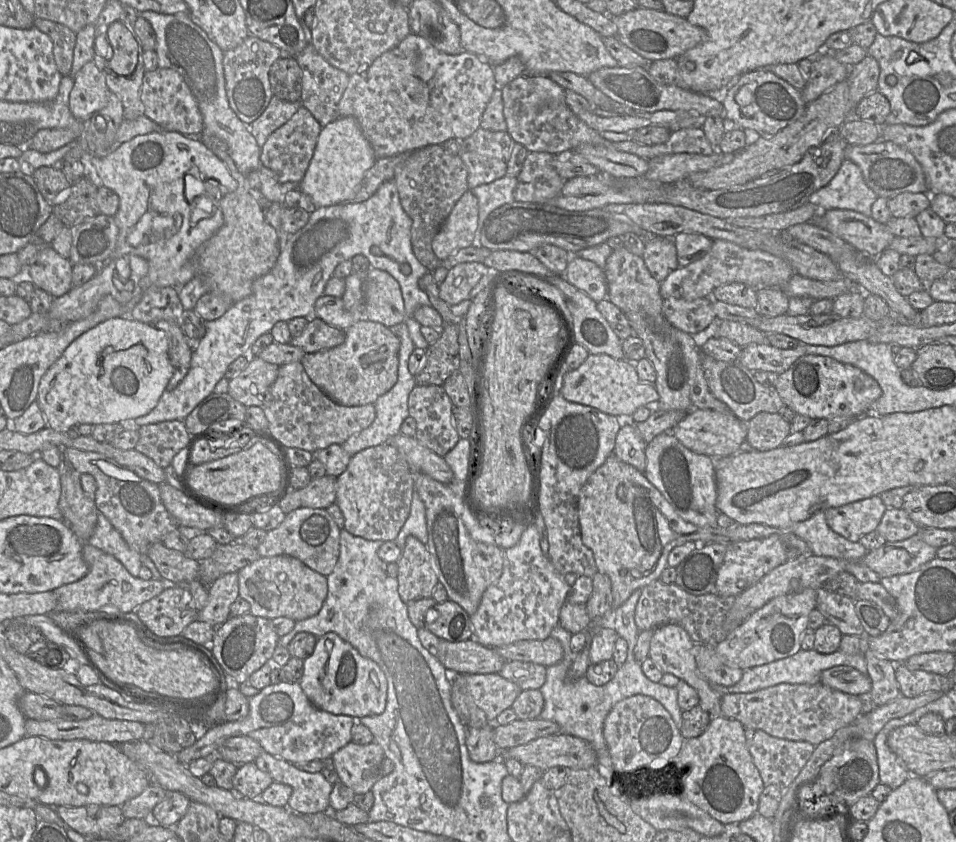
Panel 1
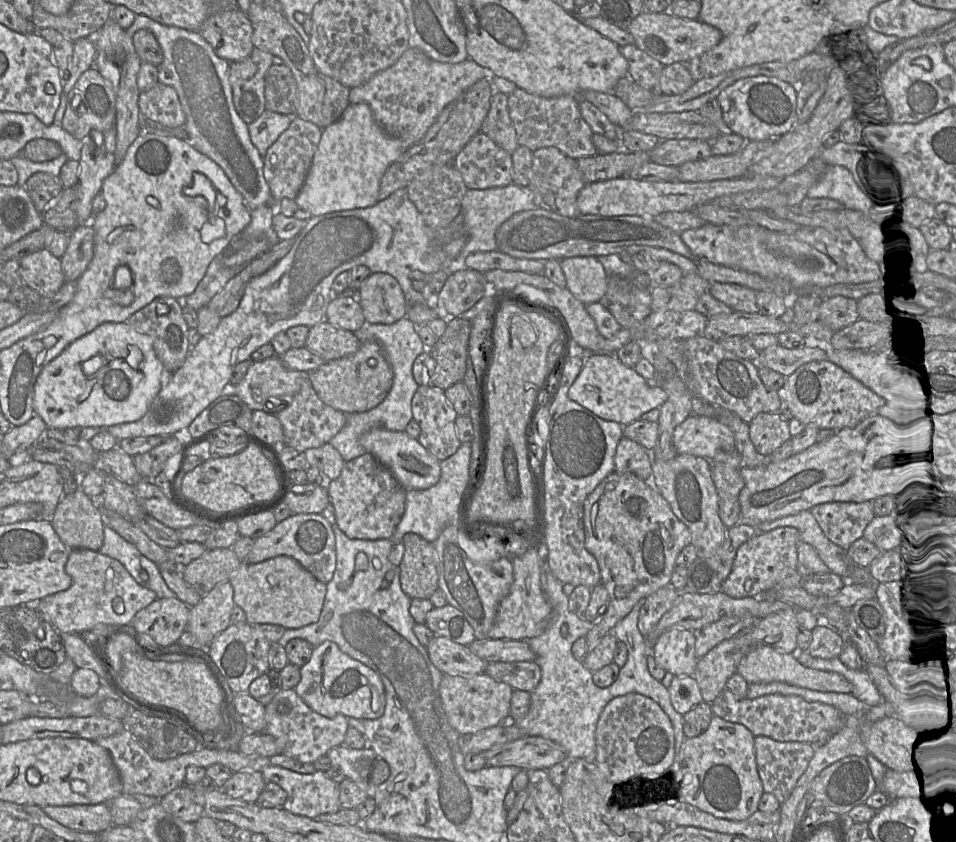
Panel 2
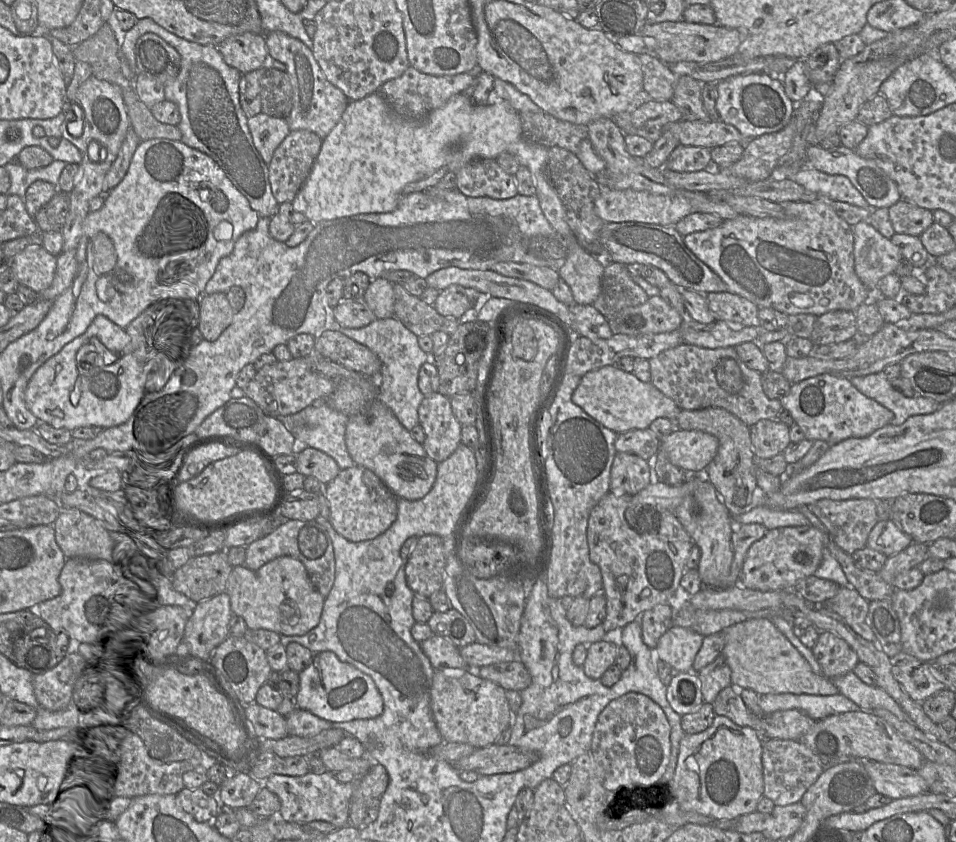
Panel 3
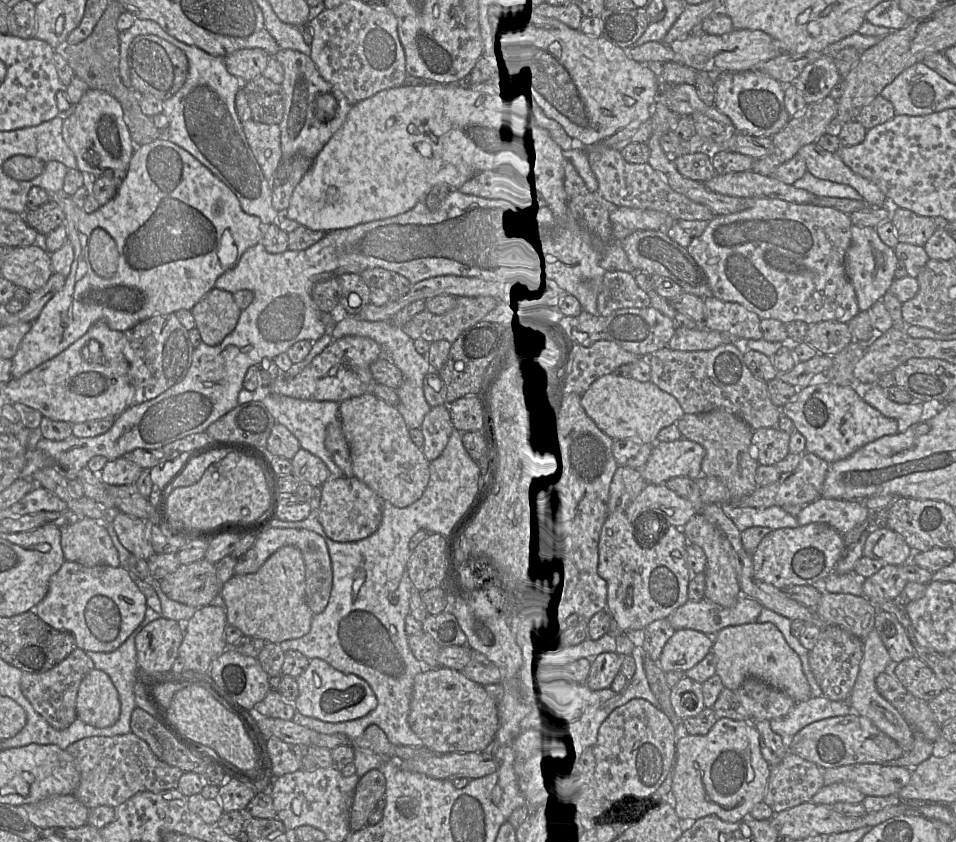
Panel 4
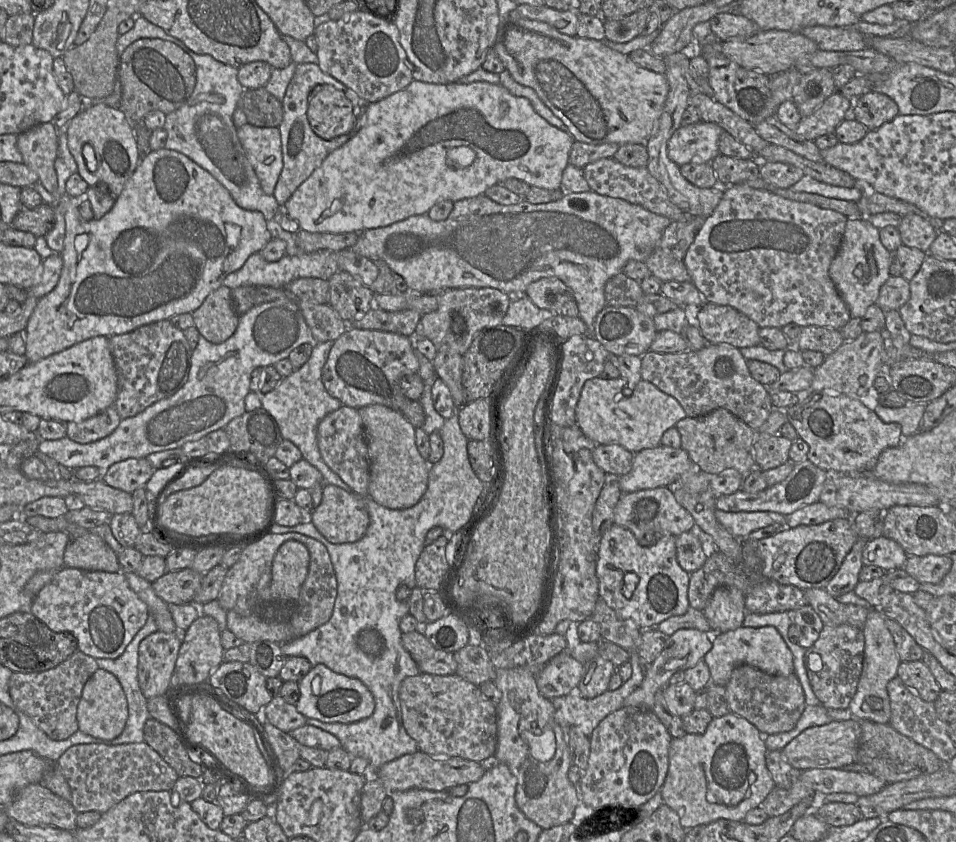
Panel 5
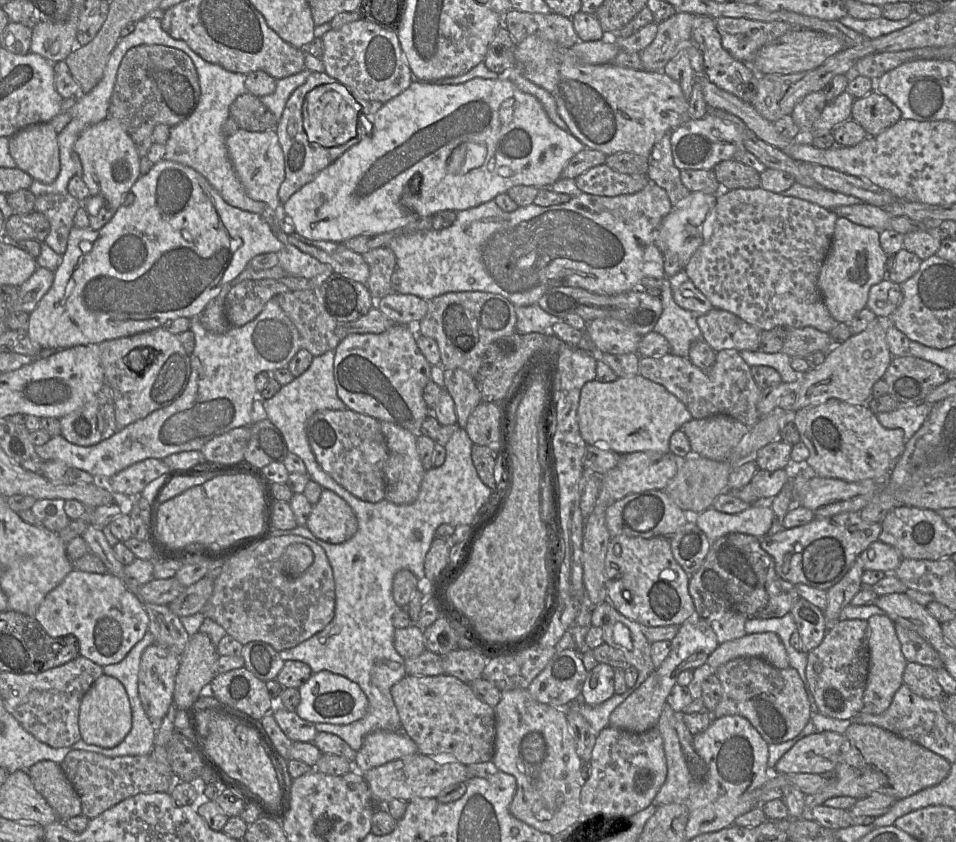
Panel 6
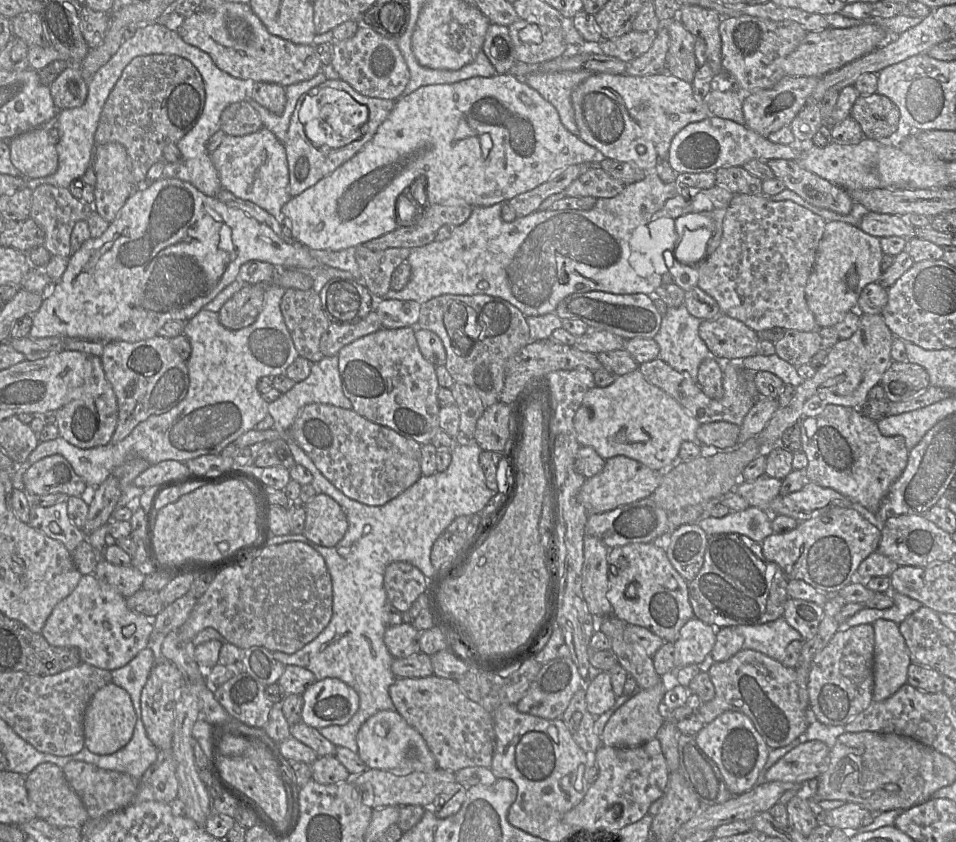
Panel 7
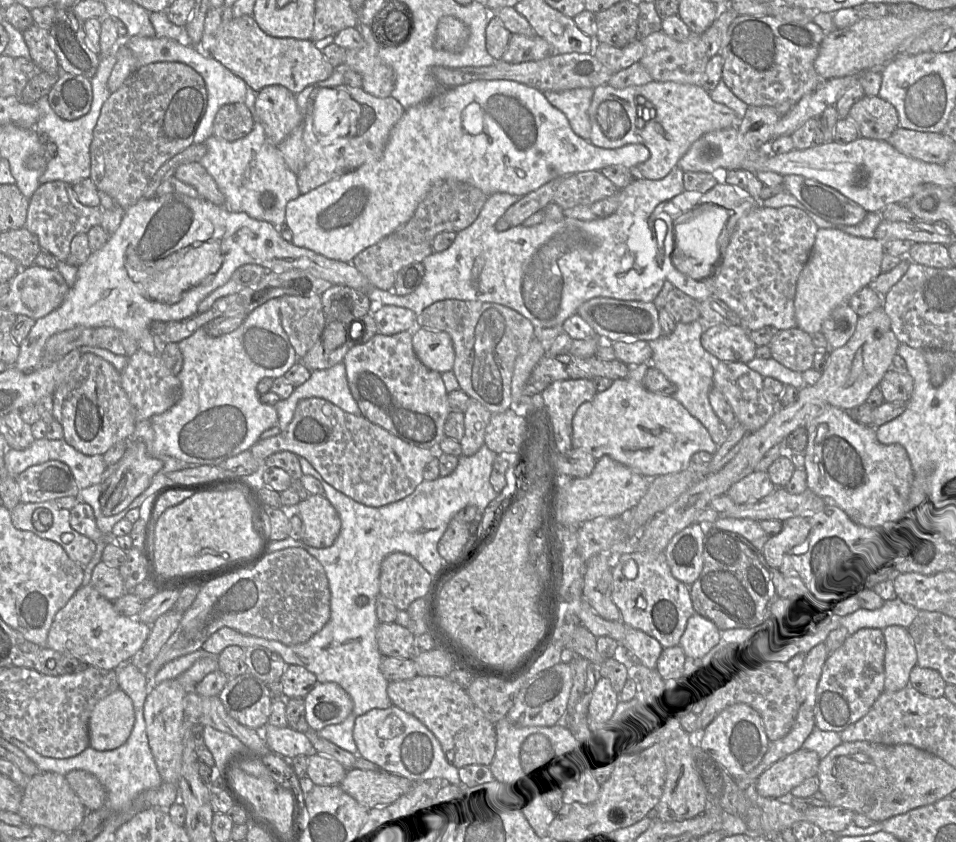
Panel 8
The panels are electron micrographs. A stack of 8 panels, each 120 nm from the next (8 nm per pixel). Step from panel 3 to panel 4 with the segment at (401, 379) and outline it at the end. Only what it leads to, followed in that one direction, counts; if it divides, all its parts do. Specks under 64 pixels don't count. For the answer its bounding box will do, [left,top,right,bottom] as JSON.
[286,313,436,429]

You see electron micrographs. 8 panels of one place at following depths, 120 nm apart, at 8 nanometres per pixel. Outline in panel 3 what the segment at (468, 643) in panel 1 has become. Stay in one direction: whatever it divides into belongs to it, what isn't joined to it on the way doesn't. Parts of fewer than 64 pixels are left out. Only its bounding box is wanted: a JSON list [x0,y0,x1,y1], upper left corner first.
[420,635,468,671]

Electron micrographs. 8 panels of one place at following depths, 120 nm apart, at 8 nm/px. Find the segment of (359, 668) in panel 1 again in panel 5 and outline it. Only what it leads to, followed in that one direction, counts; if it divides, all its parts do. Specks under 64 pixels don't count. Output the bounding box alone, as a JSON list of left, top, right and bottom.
[296,664,375,723]

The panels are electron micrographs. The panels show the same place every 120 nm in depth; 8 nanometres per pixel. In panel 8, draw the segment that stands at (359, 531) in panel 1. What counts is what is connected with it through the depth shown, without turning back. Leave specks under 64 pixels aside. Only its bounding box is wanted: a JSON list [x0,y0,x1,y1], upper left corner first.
[298,495,341,548]

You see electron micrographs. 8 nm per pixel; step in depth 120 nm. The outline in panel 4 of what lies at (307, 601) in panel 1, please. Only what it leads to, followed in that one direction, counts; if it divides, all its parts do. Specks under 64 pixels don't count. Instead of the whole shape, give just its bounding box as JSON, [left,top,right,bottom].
[220,545,314,643]

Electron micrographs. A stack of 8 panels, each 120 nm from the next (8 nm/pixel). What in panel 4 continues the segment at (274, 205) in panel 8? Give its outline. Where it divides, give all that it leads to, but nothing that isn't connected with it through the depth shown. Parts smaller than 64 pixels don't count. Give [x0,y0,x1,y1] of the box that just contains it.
[243,119,282,182]

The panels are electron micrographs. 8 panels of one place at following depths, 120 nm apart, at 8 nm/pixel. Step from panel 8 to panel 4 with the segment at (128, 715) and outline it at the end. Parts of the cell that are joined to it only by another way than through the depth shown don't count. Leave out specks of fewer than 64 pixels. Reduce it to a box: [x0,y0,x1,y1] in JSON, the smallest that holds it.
[77,669,120,728]

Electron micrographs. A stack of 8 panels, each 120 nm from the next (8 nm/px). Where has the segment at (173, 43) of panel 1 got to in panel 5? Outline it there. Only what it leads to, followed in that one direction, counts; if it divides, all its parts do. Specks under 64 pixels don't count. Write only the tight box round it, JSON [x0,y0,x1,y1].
[116,14,282,222]

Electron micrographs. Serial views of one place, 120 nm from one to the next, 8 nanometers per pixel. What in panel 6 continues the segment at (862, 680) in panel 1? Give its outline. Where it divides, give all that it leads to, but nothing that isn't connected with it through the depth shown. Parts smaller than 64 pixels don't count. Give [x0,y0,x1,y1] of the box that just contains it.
[706,632,790,674]

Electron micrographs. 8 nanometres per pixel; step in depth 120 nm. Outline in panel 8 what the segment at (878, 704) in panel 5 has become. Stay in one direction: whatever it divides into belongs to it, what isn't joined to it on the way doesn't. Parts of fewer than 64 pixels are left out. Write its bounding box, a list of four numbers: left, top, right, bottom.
[878,626,917,692]

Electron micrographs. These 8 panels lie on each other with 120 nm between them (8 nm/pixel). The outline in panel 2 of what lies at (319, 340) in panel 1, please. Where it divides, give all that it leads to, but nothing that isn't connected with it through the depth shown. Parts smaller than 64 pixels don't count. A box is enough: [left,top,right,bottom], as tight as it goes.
[304,321,360,361]

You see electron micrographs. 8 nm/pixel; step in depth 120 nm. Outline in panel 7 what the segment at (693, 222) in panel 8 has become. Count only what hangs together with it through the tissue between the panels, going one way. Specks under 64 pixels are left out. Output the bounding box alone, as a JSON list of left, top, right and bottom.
[673,220,712,264]

